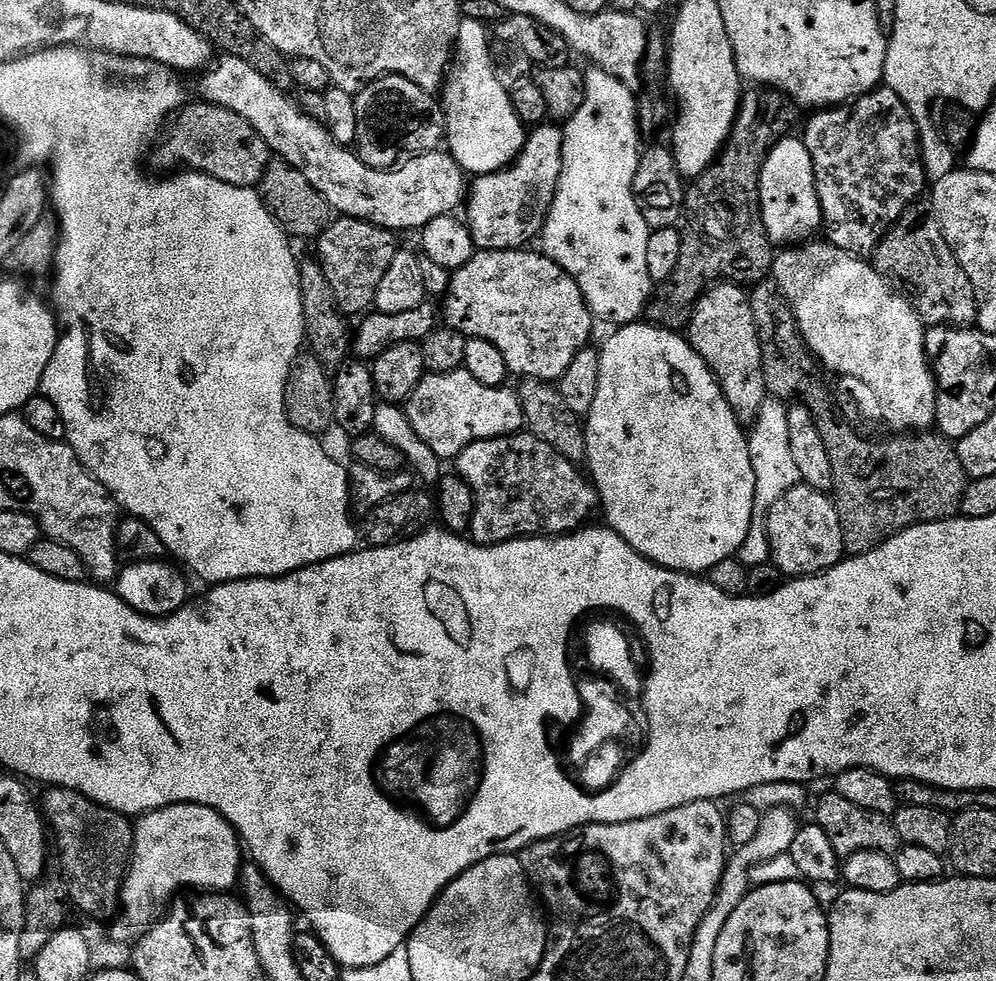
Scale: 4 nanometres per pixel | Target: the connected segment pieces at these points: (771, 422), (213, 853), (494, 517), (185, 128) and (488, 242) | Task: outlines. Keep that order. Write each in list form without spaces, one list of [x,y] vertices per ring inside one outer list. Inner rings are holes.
[[[766,398],[758,410],[756,419],[750,425],[748,446],[753,449],[750,462],[754,466],[755,496],[753,525],[760,526],[765,523],[767,513],[776,501],[780,500],[790,489],[801,483],[801,476],[794,462],[793,451],[790,446],[790,424],[788,422],[789,407],[783,400]],[[759,448],[776,448],[773,452],[764,452],[760,456]]]
[[[172,804],[169,808],[145,812],[134,824],[132,859],[124,877],[124,889],[120,891],[120,911],[111,921],[113,938],[120,944],[135,945],[167,913],[174,897],[185,890],[215,890],[224,894],[232,887],[235,889],[241,879],[240,852],[242,841],[236,829],[206,804]]]
[[[521,430],[510,436],[493,440],[475,440],[455,457],[455,471],[473,494],[473,514],[468,532],[478,544],[504,544],[507,540],[519,540],[530,536],[559,536],[585,527],[594,508],[594,488],[587,479],[580,477],[575,463],[567,460],[554,446],[542,442],[542,438]]]
[[[189,103],[175,113],[172,129],[164,140],[165,162],[181,164],[179,167],[184,170],[205,172],[230,186],[251,188],[259,185],[270,161],[266,142],[250,122],[238,114],[222,105],[199,103]]]
[[[544,122],[533,127],[527,133],[522,150],[516,159],[506,168],[488,170],[476,181],[471,181],[470,195],[466,200],[468,220],[466,227],[472,235],[473,249],[482,252],[510,252],[523,249],[532,239],[539,237],[544,230],[544,223],[548,217],[550,206],[554,202],[556,187],[562,174],[562,146],[564,145],[563,131],[555,123]]]

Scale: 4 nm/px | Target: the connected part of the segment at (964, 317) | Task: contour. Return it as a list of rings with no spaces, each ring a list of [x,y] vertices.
[[[917,202],[911,205],[900,215],[899,220],[880,237],[880,245],[874,253],[874,267],[889,281],[897,285],[908,284],[909,290],[912,291],[911,299],[914,301],[916,313],[920,315],[925,325],[968,326],[977,319],[976,291],[968,275],[960,269],[952,248],[946,242],[940,229],[940,223],[937,222],[936,215],[932,213],[931,203]]]

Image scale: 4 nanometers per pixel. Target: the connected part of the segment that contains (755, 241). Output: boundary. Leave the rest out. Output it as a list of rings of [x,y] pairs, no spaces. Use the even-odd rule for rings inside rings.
[[[755,86],[743,93],[740,109],[736,115],[736,121],[732,127],[732,132],[728,136],[728,141],[724,144],[724,150],[716,157],[716,162],[705,170],[705,172],[695,177],[687,185],[684,193],[684,206],[682,209],[682,219],[679,221],[678,227],[680,230],[680,241],[682,242],[682,254],[678,254],[678,266],[674,266],[674,274],[670,274],[668,280],[659,281],[655,285],[652,293],[652,299],[648,301],[648,307],[646,309],[646,316],[651,323],[655,324],[658,328],[671,328],[673,330],[684,330],[688,327],[688,319],[692,316],[692,310],[696,307],[696,301],[704,295],[706,289],[717,282],[731,282],[741,286],[755,286],[765,279],[771,273],[772,262],[774,259],[774,245],[771,240],[768,239],[766,230],[764,229],[764,219],[760,213],[760,168],[764,164],[764,159],[768,156],[768,151],[783,140],[785,136],[789,135],[790,129],[788,128],[792,124],[792,112],[790,107],[790,101],[783,92],[777,92],[776,89],[767,86]]]

